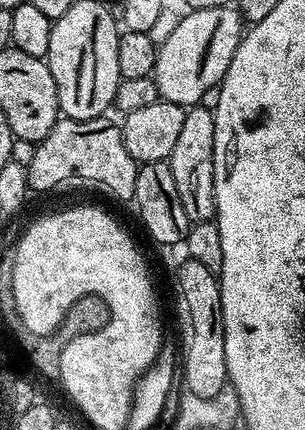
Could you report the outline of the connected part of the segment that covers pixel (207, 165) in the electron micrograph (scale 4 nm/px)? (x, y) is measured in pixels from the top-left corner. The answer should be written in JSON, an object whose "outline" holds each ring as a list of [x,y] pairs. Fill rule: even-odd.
{"outline":[[[199,106],[187,109],[182,118],[182,131],[167,162],[174,174],[174,186],[178,186],[178,198],[182,198],[182,210],[186,210],[193,225],[204,224],[216,214],[214,202],[214,118],[210,110]]]}

